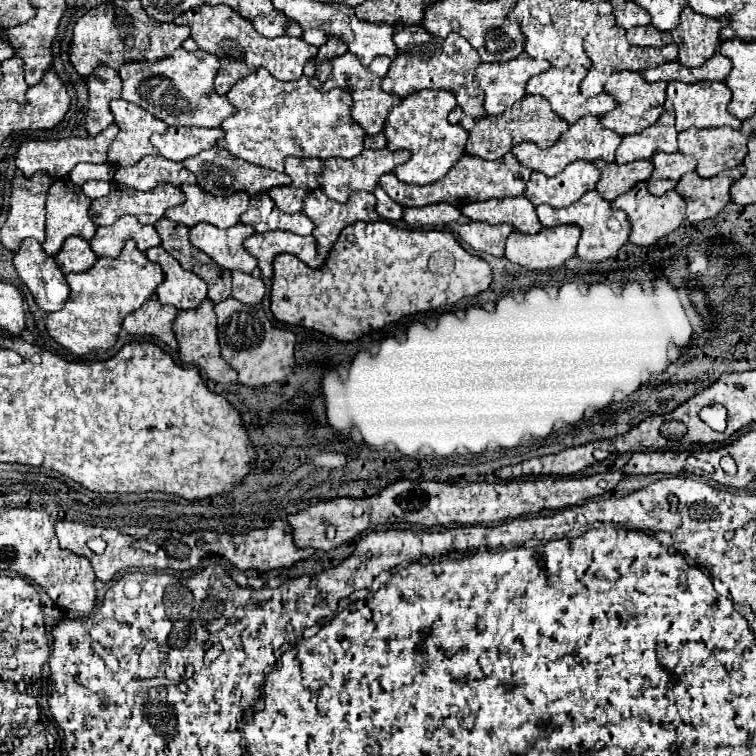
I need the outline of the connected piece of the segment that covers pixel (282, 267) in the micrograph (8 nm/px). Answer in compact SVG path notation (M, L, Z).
M385 220L358 221L341 232L325 264L317 270L311 270L293 254L275 256L271 282L271 312L275 320L313 328L343 342L353 342L359 336L381 330L385 324L397 322L403 316L455 304L461 298L487 290L491 284L491 268L483 258L465 252L451 232L409 230Z

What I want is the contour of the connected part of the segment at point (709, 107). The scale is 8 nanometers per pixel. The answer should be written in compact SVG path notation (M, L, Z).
M669 82L667 98L663 106L665 110L673 110L677 114L677 126L675 126L677 132L683 132L687 128L715 128L715 126L739 128L741 120L727 112L729 100L731 100L731 92L725 82L697 82L697 84Z

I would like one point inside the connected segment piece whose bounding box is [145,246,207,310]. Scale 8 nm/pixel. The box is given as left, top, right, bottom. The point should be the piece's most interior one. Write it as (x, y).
(182, 289)

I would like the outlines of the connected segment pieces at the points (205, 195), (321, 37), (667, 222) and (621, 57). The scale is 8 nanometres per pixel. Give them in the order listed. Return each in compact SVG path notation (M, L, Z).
M183 184L181 190L185 194L185 202L168 209L165 217L185 226L197 222L211 222L217 228L231 228L239 222L239 216L247 210L249 204L247 192L235 192L231 196L213 196L197 184Z
M307 30L307 32L303 32L303 36L301 36L303 40L307 40L307 42L311 42L311 44L315 44L317 48L319 46L323 46L327 40L325 40L325 32L323 30Z
M635 184L629 192L611 202L613 210L623 210L631 222L629 242L635 246L653 246L663 236L671 234L685 220L685 200L677 190L667 190L663 196L653 196L647 190L647 184Z
M613 26L609 30L603 30L597 36L587 36L583 48L585 48L587 56L591 56L591 68L589 68L587 76L585 76L585 80L581 82L581 94L583 96L601 94L607 76L611 76L613 72L619 72L619 70L655 68L655 66L661 66L665 62L673 62L677 58L677 48L673 44L661 46L661 48L653 48L653 46L631 46L625 40L625 30L619 28L619 26Z

